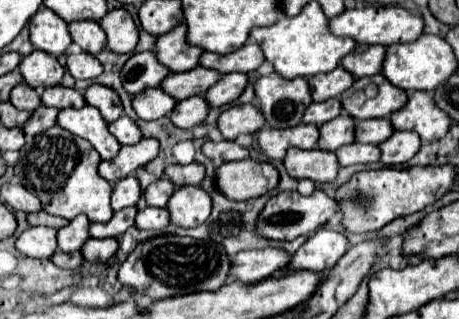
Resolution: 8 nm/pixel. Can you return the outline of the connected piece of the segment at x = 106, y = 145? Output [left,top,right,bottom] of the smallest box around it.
[57,106,121,160]

